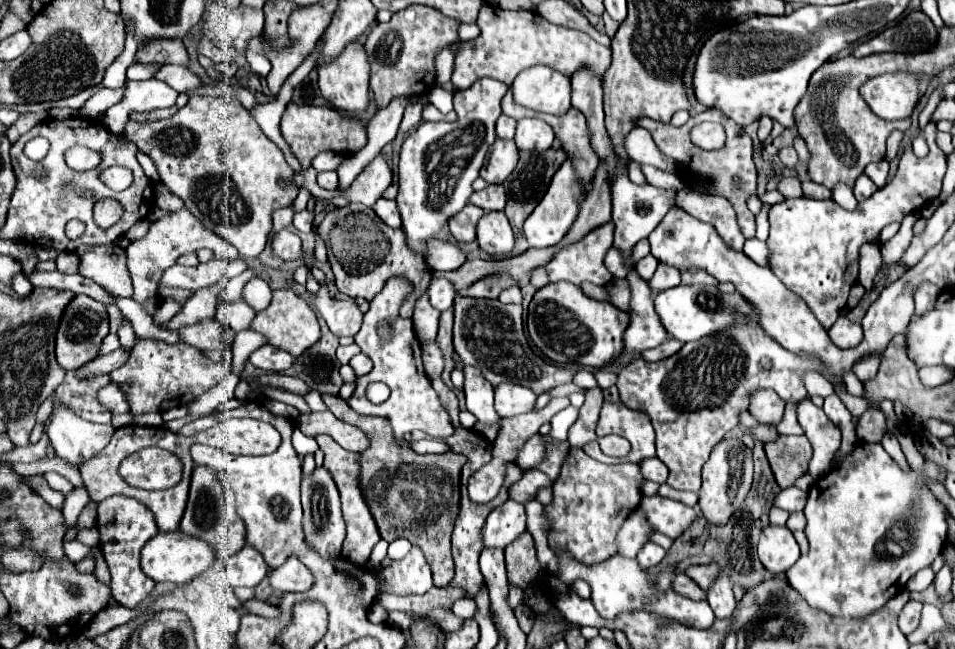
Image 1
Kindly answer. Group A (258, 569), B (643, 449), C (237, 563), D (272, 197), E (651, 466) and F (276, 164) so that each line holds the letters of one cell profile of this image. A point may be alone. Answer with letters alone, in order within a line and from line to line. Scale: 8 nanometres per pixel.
A C
B
D F
E

